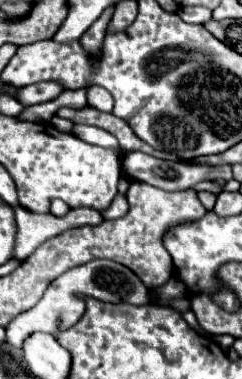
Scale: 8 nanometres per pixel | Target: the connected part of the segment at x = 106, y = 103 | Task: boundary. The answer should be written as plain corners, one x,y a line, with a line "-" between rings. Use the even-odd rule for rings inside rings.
91,86
89,92
87,92
87,102
93,104
101,112
111,112
113,110
113,96
111,96
111,92
107,88

